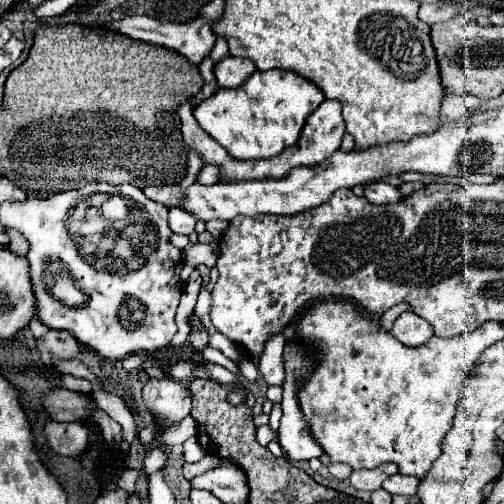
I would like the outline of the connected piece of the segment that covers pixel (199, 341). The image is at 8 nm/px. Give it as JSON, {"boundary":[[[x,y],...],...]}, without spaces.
{"boundary":[[[191,328],[189,339],[190,339],[192,348],[197,352],[208,347],[209,336],[205,328],[202,330],[195,330]]]}

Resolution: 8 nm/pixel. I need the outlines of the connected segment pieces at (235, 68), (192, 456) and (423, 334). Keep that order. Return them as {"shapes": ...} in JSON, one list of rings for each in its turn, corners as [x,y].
{"shapes":[[[[226,57],[214,69],[216,81],[224,89],[238,89],[256,71],[254,61],[244,57]]],[[[186,441],[184,443],[184,459],[186,463],[196,463],[204,457],[204,449],[200,447],[198,441]]],[[[406,311],[402,313],[396,321],[394,321],[394,327],[390,331],[402,345],[408,345],[408,347],[418,347],[418,345],[424,345],[432,335],[432,327],[426,319],[418,317],[416,313],[412,311]]]]}

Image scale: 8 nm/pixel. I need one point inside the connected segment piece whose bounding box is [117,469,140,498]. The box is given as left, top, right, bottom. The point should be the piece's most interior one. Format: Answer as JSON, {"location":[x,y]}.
{"location":[127,481]}

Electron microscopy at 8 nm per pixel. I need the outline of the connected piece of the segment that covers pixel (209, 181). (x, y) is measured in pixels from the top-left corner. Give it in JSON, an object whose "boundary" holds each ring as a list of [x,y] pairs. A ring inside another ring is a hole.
{"boundary":[[[204,165],[204,169],[202,169],[200,175],[198,175],[198,181],[200,181],[202,185],[214,185],[214,183],[218,183],[220,179],[222,179],[222,173],[220,173],[220,169],[214,167],[214,165]]]}

